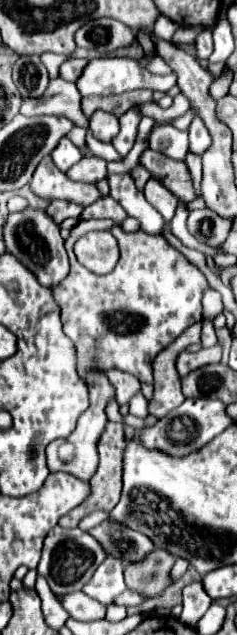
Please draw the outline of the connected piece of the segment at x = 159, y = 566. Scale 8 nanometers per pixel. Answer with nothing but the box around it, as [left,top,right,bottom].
[124,549,172,597]

